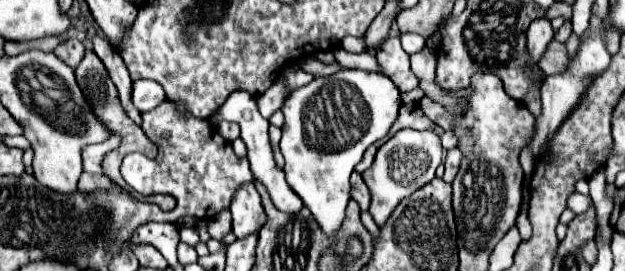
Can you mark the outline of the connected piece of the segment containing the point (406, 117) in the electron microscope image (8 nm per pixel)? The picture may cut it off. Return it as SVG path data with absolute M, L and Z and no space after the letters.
M403 104L401 106L401 110L399 110L399 118L397 118L397 122L393 124L393 128L391 128L391 132L389 132L389 136L387 138L391 138L393 134L397 134L399 130L403 130L403 128L413 128L413 130L433 130L437 124L433 122L433 120L429 120L425 114L423 114L423 110L419 108L419 104Z

